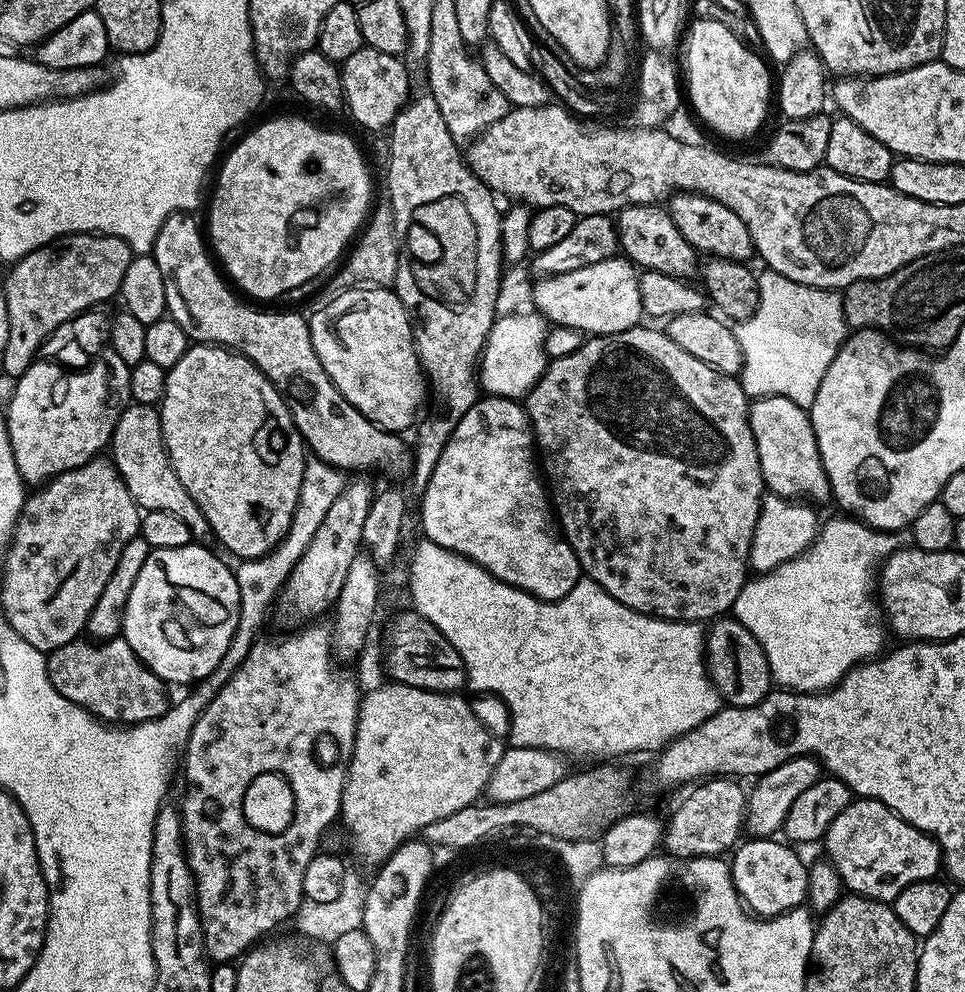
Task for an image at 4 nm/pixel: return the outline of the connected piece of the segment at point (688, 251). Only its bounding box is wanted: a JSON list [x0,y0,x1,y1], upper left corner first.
[615,203,698,278]

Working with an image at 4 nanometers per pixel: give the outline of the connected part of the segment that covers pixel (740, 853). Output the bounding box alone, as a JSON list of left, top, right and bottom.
[730,838,809,918]

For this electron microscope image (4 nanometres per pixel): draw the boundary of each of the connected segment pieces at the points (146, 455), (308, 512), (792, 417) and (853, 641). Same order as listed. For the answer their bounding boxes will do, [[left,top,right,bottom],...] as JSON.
[[110,402,212,542],[216,457,347,680],[748,396,832,502],[731,514,909,692]]

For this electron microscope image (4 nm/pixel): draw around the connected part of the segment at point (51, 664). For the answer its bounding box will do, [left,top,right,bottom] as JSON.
[47,638,169,726]

